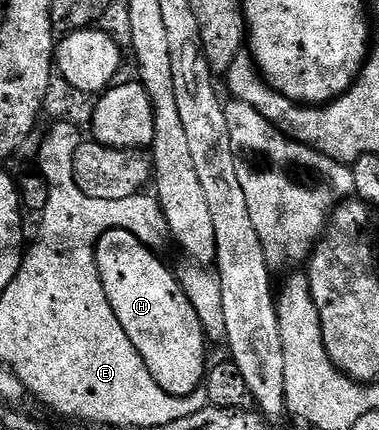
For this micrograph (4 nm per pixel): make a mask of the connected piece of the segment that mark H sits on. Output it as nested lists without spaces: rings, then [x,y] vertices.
[[[111,230],[98,241],[97,249],[98,276],[102,280],[110,306],[118,317],[123,331],[127,332],[129,341],[138,349],[138,355],[143,356],[143,364],[147,364],[152,385],[163,394],[175,396],[178,400],[185,400],[188,394],[193,394],[202,389],[207,373],[205,362],[205,342],[207,335],[198,307],[187,300],[177,275],[168,270],[160,262],[158,255],[152,249],[140,243],[131,232],[125,230]]]

